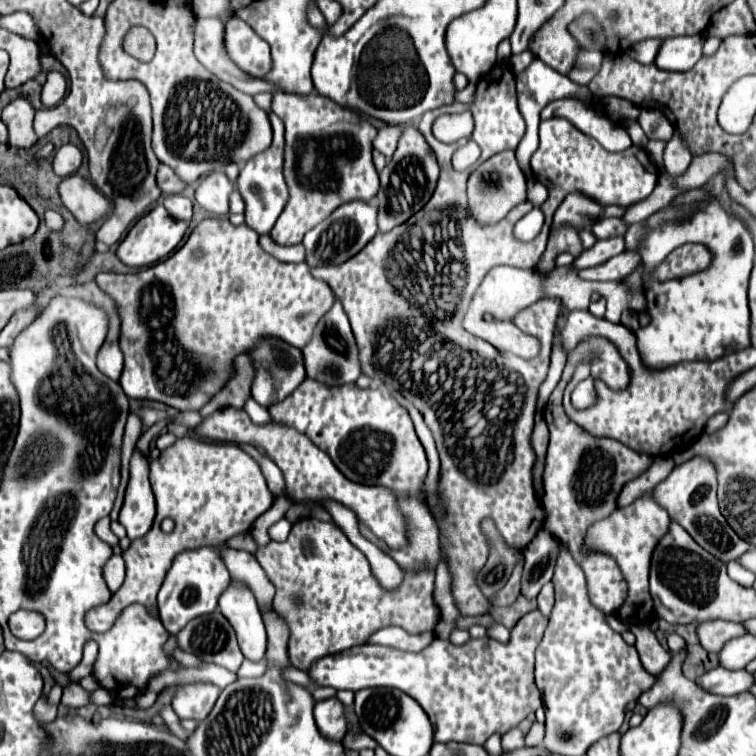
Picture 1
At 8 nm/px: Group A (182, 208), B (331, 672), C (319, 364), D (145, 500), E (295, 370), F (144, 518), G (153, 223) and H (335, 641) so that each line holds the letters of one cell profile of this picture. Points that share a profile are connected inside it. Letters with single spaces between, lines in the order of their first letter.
A
B
C
D F
E
G
H

